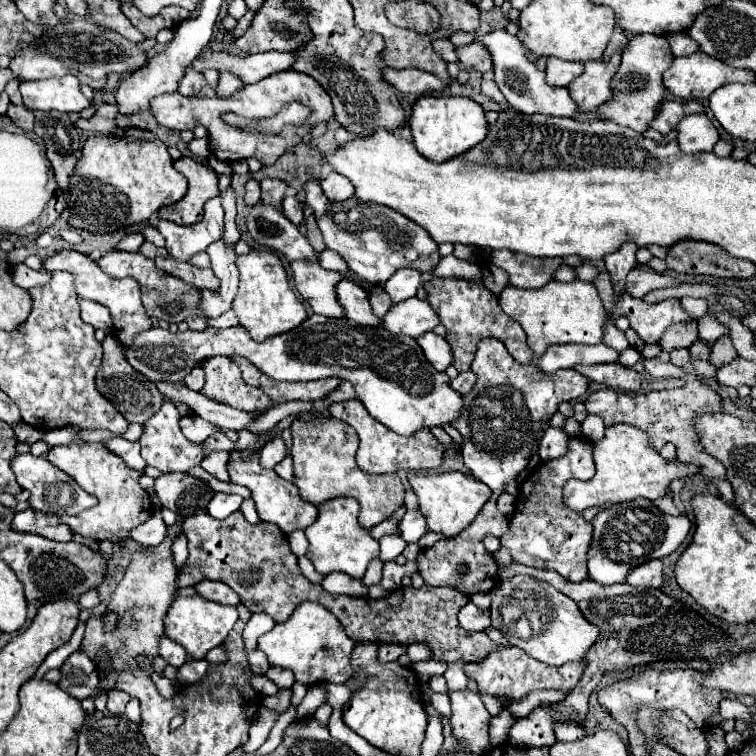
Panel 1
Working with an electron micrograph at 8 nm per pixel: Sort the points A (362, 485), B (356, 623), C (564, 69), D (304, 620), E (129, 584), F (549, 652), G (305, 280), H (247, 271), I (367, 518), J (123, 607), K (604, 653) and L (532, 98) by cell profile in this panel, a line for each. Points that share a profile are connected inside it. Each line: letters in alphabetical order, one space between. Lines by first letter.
A I
B
C
D
E J
F
G
H
K
L

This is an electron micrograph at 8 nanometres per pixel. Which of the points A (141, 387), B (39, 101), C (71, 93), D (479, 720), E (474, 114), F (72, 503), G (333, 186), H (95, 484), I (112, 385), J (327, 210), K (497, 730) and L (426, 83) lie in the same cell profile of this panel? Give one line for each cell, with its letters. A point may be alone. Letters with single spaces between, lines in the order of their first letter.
A I
B C
D
E
F
G
H
J
K
L

